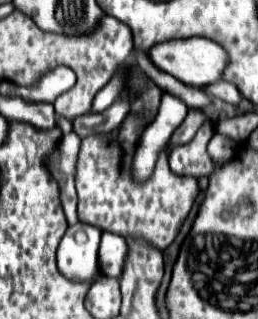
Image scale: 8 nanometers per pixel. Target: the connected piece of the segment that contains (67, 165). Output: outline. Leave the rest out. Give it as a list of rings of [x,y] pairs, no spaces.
[[[67,133],[61,137],[53,155],[49,157],[49,169],[61,187],[61,203],[69,225],[77,223],[77,193],[75,193],[75,165],[79,155],[81,139],[77,133]]]

